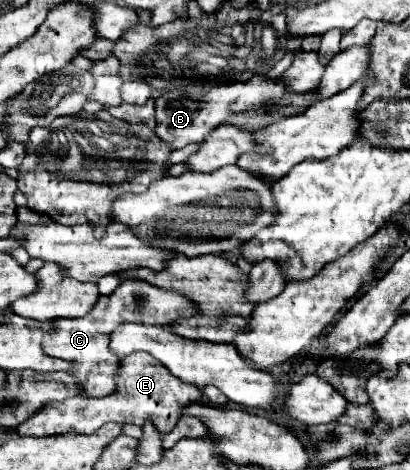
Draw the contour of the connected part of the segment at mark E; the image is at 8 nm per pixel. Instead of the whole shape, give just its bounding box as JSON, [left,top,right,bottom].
[16,351,202,435]

